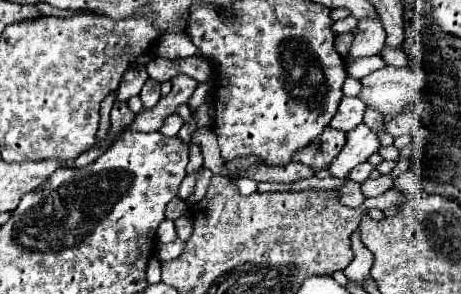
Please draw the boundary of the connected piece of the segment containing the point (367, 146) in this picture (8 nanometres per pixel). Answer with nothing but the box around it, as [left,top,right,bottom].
[328,123,380,179]

